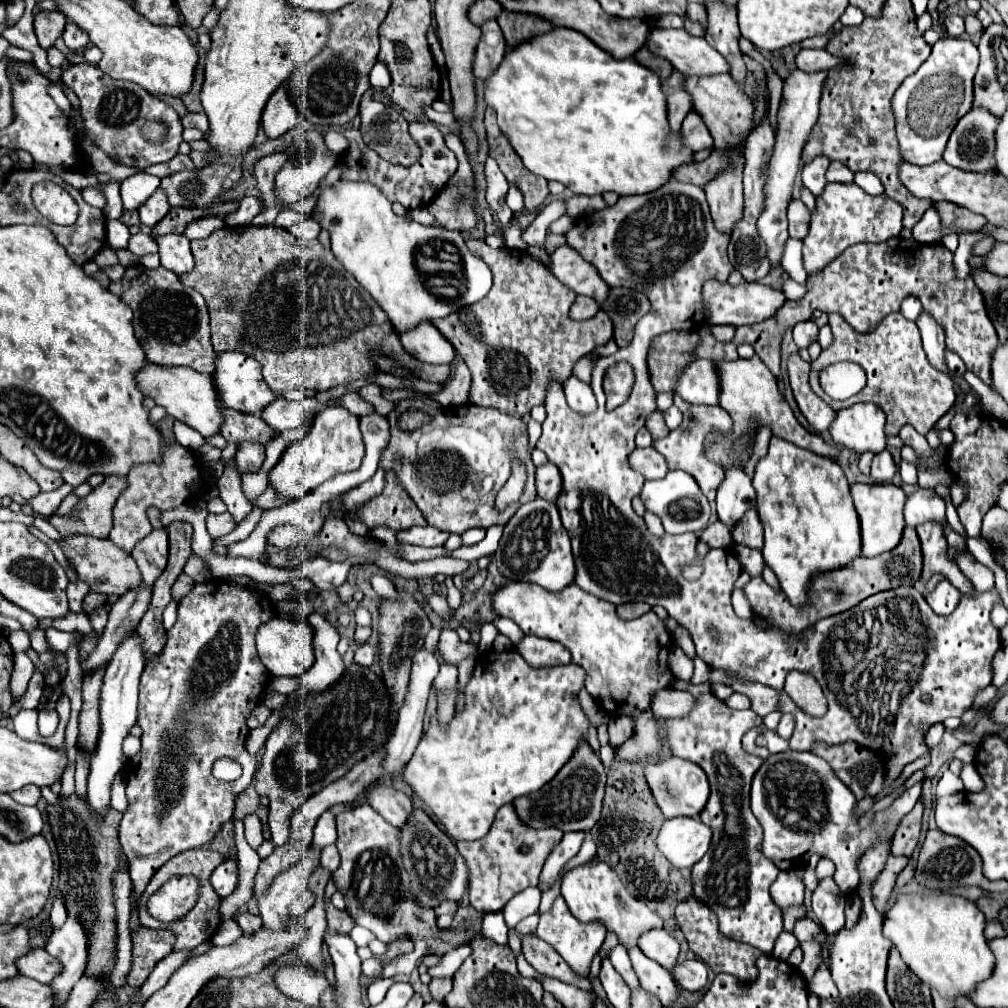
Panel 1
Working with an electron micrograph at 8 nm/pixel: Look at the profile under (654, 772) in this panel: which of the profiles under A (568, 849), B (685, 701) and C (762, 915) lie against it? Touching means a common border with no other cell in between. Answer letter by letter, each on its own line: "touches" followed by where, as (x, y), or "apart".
A: apart
B: apart
C: touches (702, 770)

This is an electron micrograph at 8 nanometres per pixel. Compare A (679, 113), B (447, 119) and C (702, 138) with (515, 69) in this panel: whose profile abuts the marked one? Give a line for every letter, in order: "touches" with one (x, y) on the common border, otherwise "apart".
A: touches (666, 111)
B: apart
C: touches (684, 145)

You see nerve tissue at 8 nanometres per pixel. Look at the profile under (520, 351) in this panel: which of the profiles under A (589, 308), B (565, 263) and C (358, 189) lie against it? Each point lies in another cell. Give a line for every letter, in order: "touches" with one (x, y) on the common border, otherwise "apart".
A: touches (576, 319)
B: touches (560, 281)
C: touches (486, 293)

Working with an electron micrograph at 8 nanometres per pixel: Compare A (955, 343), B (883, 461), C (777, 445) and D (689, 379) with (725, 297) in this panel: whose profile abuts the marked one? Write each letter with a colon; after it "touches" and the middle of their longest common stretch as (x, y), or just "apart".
A: touches (764, 319)
B: apart
C: apart
D: apart

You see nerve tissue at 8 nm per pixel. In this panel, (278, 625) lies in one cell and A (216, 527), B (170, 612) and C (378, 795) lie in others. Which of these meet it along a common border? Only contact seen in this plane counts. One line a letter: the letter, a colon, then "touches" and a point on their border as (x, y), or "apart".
A: apart
B: apart
C: apart

